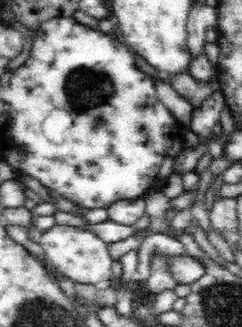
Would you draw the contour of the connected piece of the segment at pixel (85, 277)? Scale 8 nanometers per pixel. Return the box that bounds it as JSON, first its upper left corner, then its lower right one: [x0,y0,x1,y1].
[39,221,114,287]

